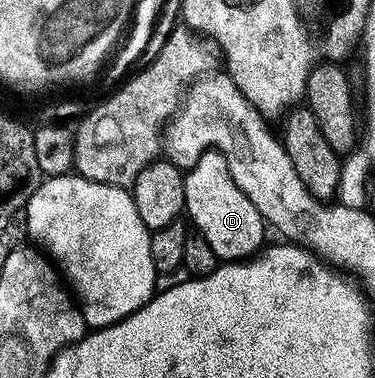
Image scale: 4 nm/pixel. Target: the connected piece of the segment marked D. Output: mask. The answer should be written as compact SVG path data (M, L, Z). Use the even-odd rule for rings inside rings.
M205 151L192 169L184 172L185 211L194 223L196 234L202 235L221 261L244 261L253 258L266 246L265 218L251 205L247 193L229 176L227 163L218 151Z

